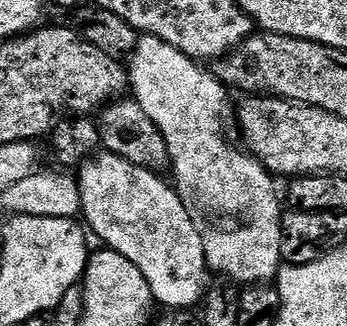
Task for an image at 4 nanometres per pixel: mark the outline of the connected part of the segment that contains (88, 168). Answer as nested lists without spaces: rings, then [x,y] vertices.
[[[97,153],[79,168],[78,178],[82,193],[82,219],[98,233],[103,246],[109,251],[117,251],[126,261],[138,265],[138,273],[146,277],[152,290],[153,300],[164,309],[192,309],[199,304],[206,294],[204,278],[210,275],[210,268],[204,250],[202,237],[186,213],[180,195],[171,182],[163,183],[161,176],[154,171],[134,165],[117,155]]]

